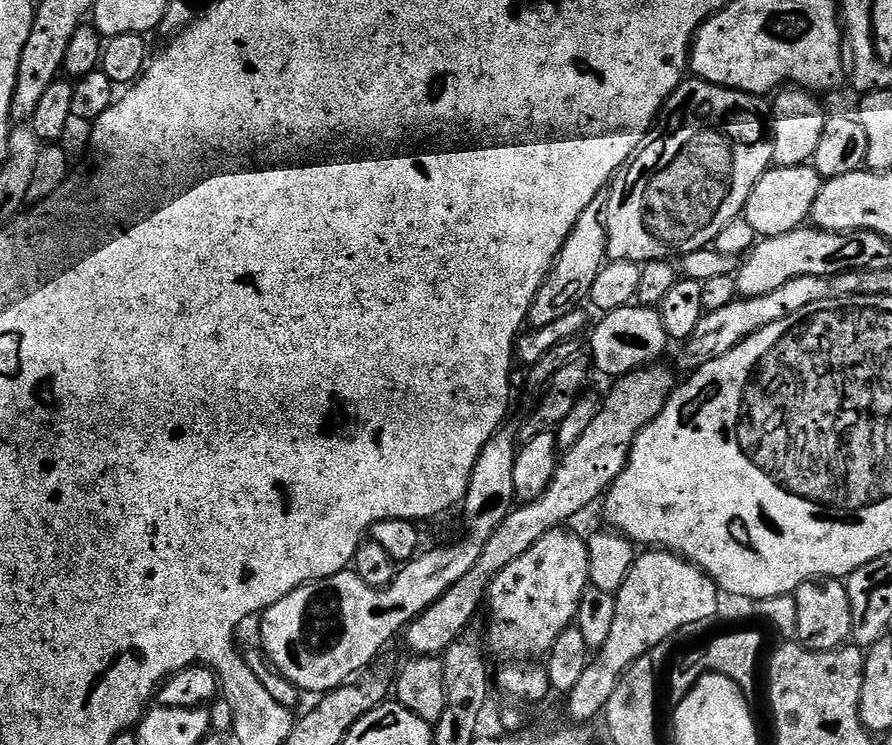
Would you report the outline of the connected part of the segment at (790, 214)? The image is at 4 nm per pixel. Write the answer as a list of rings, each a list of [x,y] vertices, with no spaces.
[[[811,163],[785,168],[773,166],[766,174],[762,174],[762,178],[758,178],[754,190],[750,190],[750,198],[742,213],[743,218],[750,222],[750,226],[754,226],[757,237],[790,234],[794,229],[805,227],[809,223],[821,183],[818,170]]]

